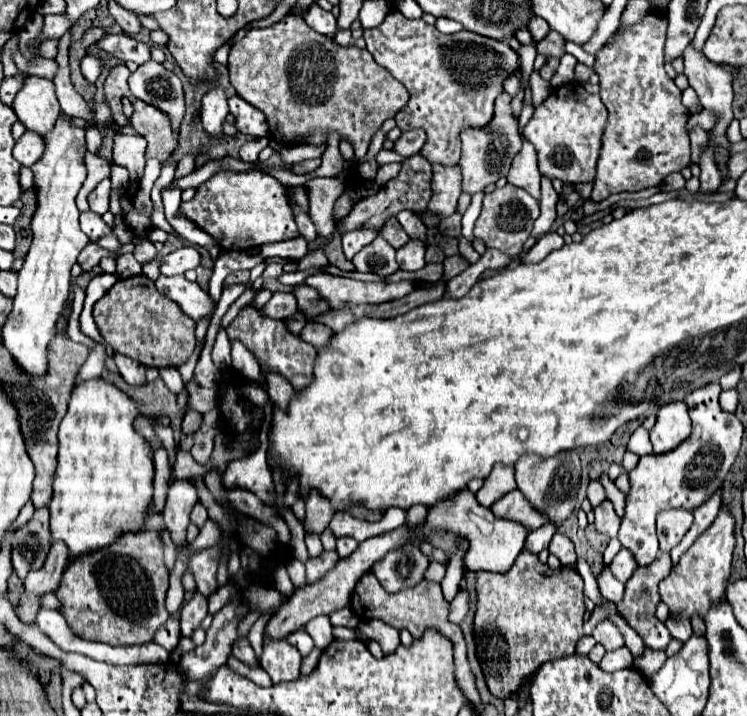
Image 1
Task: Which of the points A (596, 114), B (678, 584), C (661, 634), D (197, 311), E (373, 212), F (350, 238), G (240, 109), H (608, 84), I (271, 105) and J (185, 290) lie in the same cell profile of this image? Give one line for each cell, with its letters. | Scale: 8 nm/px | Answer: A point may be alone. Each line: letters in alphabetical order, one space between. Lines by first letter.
A
B
C
D J
E
F
G
H
I

